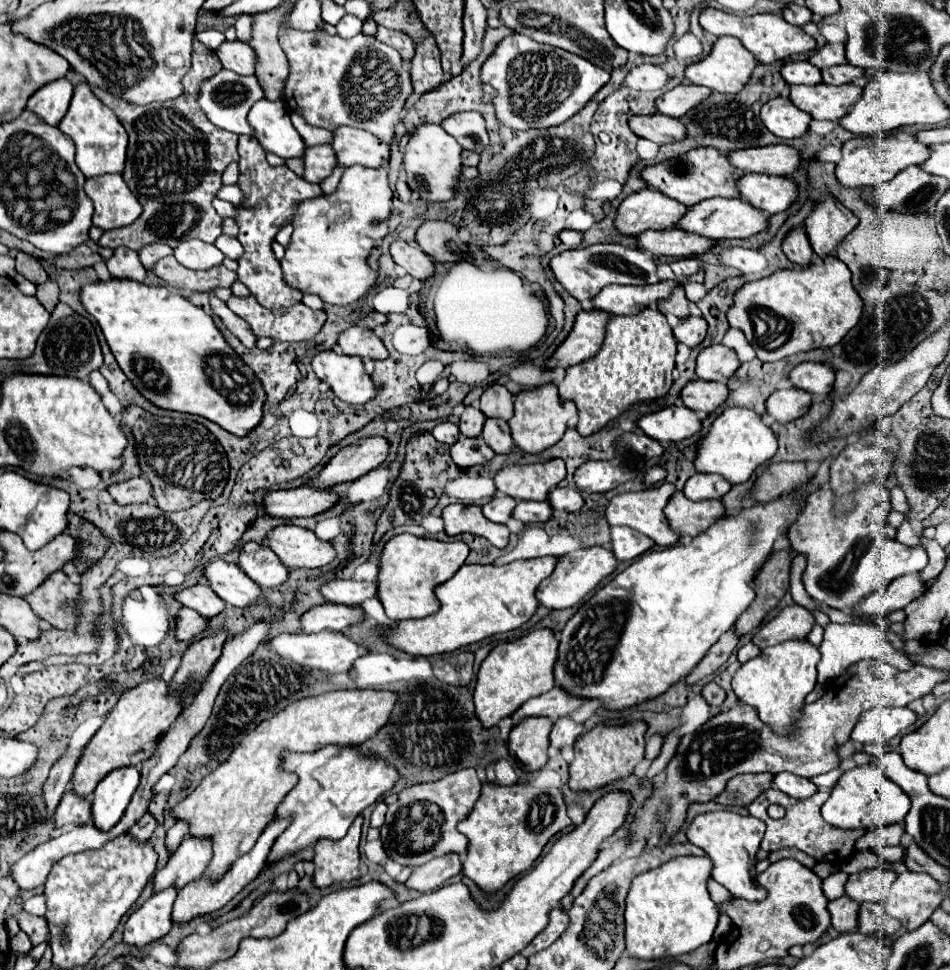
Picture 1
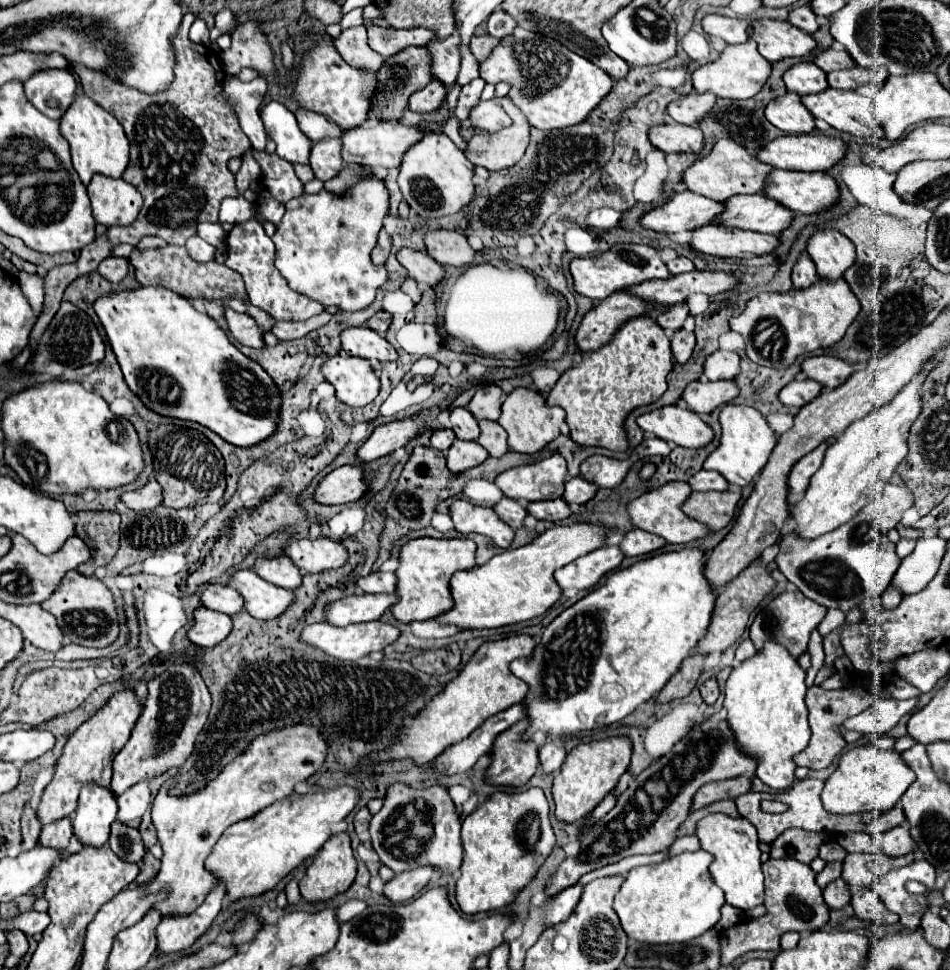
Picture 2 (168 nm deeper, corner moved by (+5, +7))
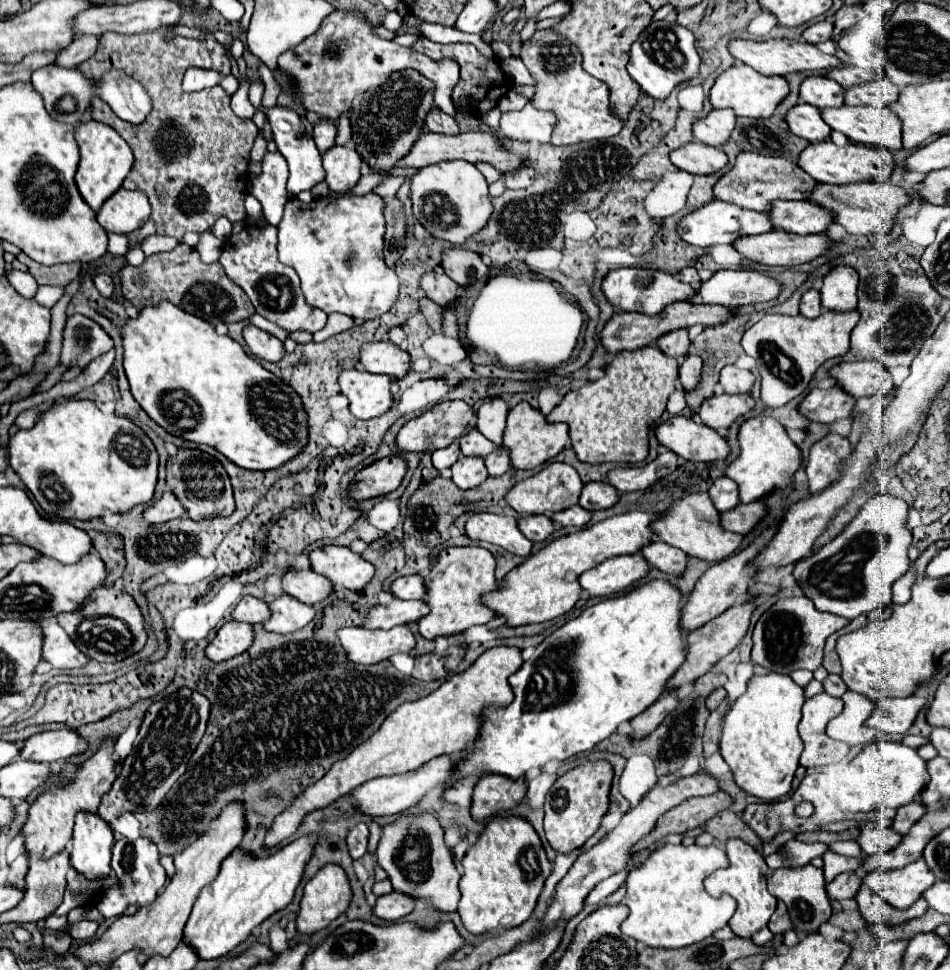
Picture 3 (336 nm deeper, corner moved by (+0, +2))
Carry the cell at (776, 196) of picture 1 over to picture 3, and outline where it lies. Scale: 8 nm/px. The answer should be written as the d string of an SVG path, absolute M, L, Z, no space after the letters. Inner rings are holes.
M859 182L859 184L847 184L847 186L831 186L831 184L819 184L811 198L813 202L833 210L835 214L835 222L839 222L841 226L845 226L845 230L849 234L891 234L893 224L895 224L895 216L901 210L901 206L911 202L911 196L899 188L893 186L889 182Z

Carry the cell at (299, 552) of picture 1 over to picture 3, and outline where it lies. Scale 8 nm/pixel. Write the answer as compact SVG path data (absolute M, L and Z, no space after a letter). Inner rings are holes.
M323 546L309 554L311 568L325 578L331 578L335 588L347 590L363 590L373 574L375 568L371 562L363 560L347 546Z

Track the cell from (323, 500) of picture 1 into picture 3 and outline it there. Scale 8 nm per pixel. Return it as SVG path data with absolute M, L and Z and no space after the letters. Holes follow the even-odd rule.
M399 454L381 458L371 466L365 466L357 472L355 480L351 482L351 496L355 500L385 496L399 488L407 472L407 460Z

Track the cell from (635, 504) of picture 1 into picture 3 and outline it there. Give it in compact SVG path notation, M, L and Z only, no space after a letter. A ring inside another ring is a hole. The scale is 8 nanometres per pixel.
M689 494L681 500L677 500L667 512L665 518L659 518L655 522L655 536L675 548L681 548L687 556L695 556L707 562L721 562L725 558L729 558L743 542L741 534L735 532L727 532L721 526L721 512L715 508L715 504L711 502L709 494Z

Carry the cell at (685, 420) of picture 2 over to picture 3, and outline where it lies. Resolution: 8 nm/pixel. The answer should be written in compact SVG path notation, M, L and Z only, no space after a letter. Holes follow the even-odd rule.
M673 416L657 428L659 442L689 462L717 462L729 456L731 448L713 428L687 416Z

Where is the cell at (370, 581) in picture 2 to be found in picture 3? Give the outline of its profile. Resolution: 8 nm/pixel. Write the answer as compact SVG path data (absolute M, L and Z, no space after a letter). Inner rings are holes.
M403 576L403 578L397 578L391 586L391 592L395 598L401 598L401 600L421 600L425 594L427 594L427 588L423 586L423 578L421 576Z

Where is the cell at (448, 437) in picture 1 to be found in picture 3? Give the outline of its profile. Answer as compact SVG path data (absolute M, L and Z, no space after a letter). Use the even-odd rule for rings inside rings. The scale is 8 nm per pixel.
M451 444L447 448L441 448L441 450L435 450L433 452L433 466L441 472L449 466L453 466L453 462L459 458L459 446L457 444Z

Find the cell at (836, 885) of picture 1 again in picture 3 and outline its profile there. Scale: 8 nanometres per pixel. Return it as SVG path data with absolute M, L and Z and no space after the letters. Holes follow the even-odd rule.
M825 852L823 854L823 874L825 874L825 880L831 882L837 874L841 872L855 872L861 868L861 862L863 858L847 858L847 856L841 856L841 854L833 854L833 852Z

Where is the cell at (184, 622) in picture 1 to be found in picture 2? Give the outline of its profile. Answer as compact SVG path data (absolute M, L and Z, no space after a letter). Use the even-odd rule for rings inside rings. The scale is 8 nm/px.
M198 607L194 611L192 627L188 629L188 639L200 647L214 647L222 639L226 639L230 629L232 629L232 619L228 615L206 607Z

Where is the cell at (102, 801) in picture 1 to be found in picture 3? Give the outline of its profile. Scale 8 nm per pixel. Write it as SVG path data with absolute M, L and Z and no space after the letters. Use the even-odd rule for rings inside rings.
M79 812L71 842L71 866L87 880L111 876L111 844L113 832L99 814Z

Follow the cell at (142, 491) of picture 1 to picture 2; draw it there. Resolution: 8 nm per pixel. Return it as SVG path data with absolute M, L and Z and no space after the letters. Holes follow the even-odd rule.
M154 477L148 479L148 483L136 491L126 491L120 501L134 509L134 511L144 511L144 509L154 509L156 505L162 503L162 489Z

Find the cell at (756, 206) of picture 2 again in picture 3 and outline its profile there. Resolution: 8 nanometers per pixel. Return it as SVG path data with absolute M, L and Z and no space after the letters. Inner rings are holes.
M779 200L773 204L769 216L775 222L775 228L793 234L821 234L835 222L831 210L809 200L803 202Z

